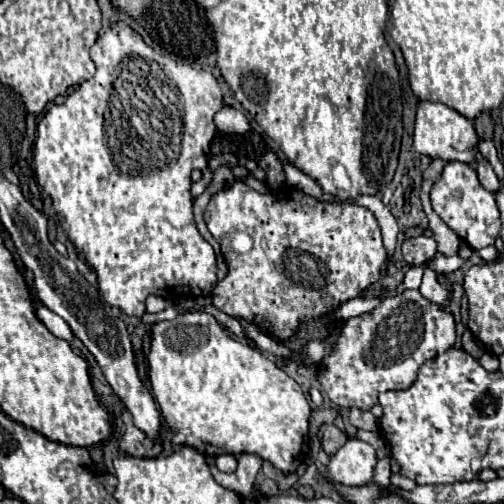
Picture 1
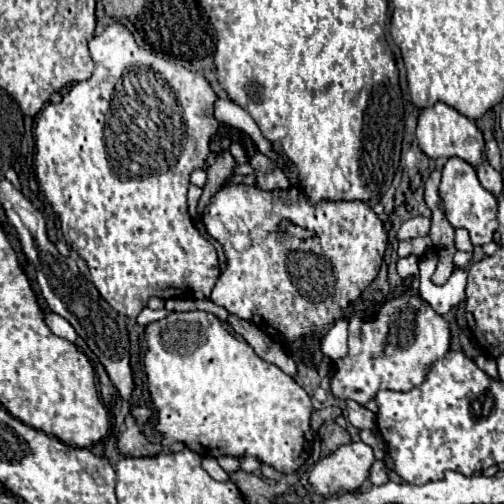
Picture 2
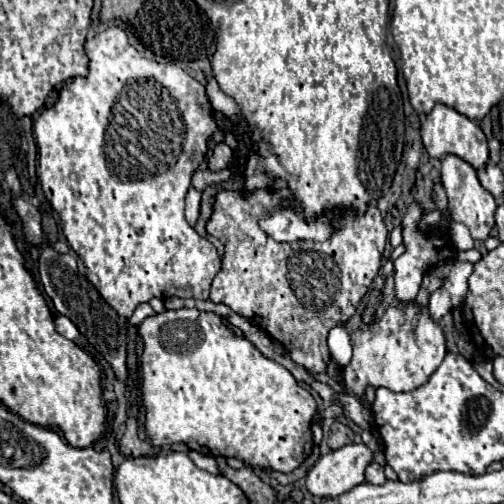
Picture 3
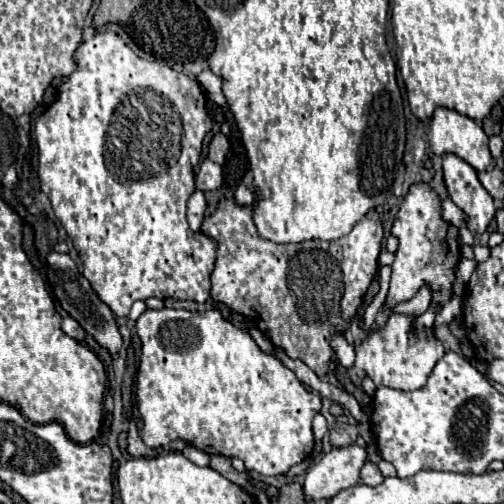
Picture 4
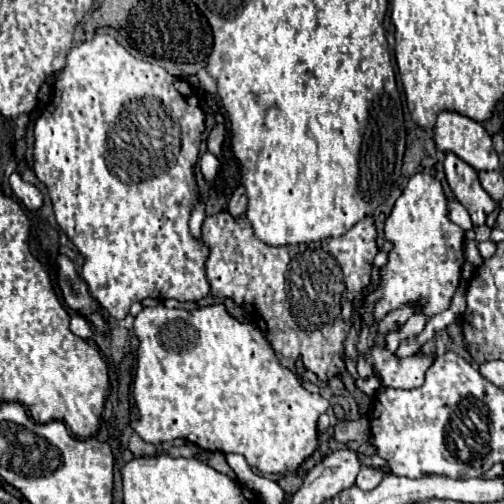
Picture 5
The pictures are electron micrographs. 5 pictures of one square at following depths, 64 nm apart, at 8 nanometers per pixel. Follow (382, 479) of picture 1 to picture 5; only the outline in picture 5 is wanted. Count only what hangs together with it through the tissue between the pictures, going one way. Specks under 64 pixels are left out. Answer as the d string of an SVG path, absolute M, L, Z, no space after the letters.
M364 464L364 466L360 468L360 472L358 472L356 486L362 488L362 490L372 490L372 488L376 488L376 484L380 484L382 478L384 478L384 472L382 472L382 470Z

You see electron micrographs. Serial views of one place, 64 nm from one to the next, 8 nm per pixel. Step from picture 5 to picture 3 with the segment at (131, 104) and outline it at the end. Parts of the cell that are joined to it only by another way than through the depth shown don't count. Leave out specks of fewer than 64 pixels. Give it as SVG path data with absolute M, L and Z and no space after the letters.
M110 26L102 34L96 34L92 40L88 40L86 54L90 58L90 74L86 78L74 78L72 82L68 82L60 90L58 102L54 106L46 108L34 122L34 137L38 148L37 177L48 202L60 216L62 232L68 238L70 248L84 262L84 266L88 270L88 280L94 284L94 288L100 292L100 296L120 316L130 318L134 314L136 306L142 302L148 302L150 298L166 300L170 296L178 296L178 298L208 300L212 280L220 272L220 258L218 258L216 248L206 238L202 238L184 218L184 198L190 188L190 178L192 178L194 170L198 170L204 164L204 156L208 152L206 142L216 130L216 122L212 118L212 104L206 94L206 86L178 66L160 64L156 60L144 58L136 48L132 48L126 32L118 26Z

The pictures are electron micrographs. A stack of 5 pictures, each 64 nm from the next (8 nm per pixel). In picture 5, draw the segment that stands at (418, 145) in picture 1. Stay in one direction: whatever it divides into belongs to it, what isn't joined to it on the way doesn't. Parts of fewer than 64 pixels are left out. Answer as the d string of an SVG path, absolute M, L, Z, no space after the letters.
M440 112L434 124L434 142L440 152L454 152L476 170L498 170L498 154L492 150L492 140L480 122L458 112Z

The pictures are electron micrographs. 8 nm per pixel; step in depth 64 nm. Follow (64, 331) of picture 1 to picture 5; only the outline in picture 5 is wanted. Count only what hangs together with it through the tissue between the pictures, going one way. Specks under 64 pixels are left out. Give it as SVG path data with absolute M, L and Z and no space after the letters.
M72 316L70 318L70 332L72 334L76 334L78 338L90 338L90 334L92 334L92 328L90 328L90 324L82 318L82 316Z

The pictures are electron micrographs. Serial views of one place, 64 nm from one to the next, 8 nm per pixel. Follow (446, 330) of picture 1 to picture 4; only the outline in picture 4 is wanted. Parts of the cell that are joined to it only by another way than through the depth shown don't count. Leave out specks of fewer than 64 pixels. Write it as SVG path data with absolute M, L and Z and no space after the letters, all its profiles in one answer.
M390 314L382 328L372 330L360 344L356 344L356 362L348 370L348 376L354 386L360 386L364 376L368 376L376 386L418 390L428 382L428 376L440 356L444 356L444 346L434 336L434 328L414 328L414 316Z

